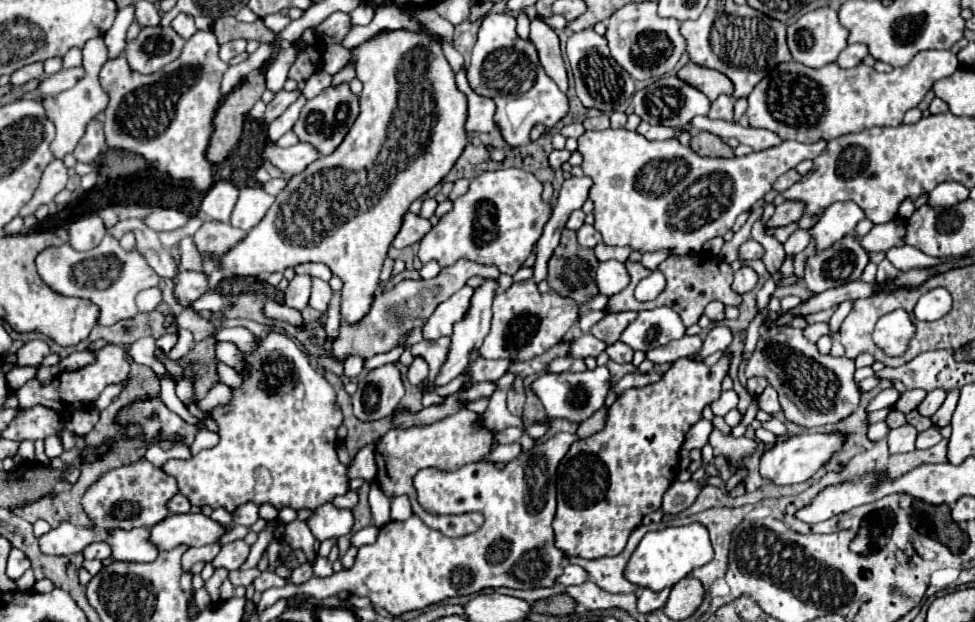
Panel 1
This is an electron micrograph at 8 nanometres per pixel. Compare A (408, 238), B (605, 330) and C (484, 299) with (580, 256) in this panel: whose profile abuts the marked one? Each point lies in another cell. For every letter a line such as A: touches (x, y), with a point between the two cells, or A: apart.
A: apart
B: apart
C: apart

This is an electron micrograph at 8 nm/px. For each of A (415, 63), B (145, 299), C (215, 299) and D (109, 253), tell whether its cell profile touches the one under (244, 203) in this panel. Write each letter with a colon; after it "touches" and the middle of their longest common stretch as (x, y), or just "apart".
A: touches (263, 216)
B: apart
C: apart
D: apart

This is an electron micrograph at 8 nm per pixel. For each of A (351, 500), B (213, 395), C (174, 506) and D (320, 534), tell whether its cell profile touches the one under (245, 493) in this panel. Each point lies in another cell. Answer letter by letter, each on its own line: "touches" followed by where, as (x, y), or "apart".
A: touches (339, 495)
B: touches (223, 404)
C: touches (186, 496)
D: touches (321, 504)

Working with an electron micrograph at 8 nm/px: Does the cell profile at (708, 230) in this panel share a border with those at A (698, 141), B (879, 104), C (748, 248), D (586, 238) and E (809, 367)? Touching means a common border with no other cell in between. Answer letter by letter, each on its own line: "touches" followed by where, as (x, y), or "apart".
A: touches (708, 156)
B: touches (805, 142)
C: apart
D: touches (599, 233)
E: apart

